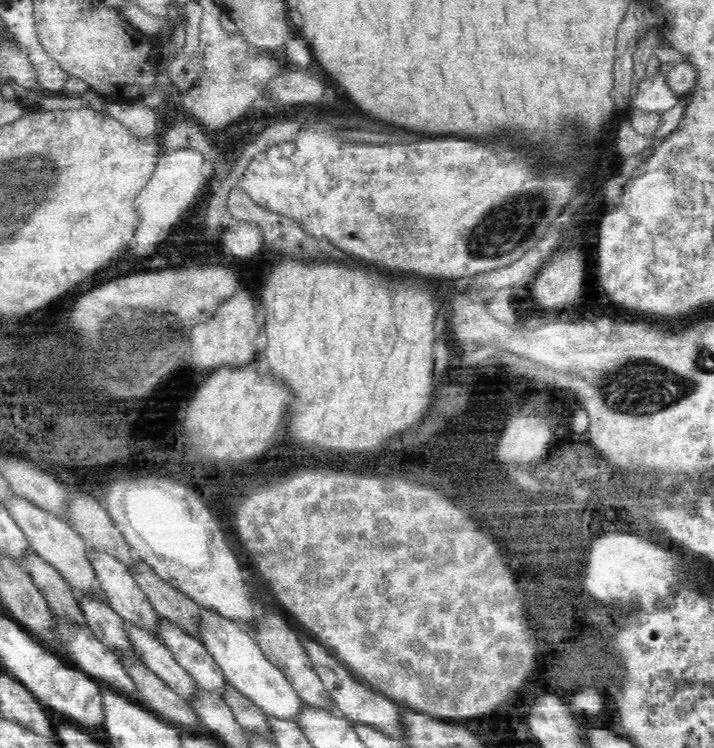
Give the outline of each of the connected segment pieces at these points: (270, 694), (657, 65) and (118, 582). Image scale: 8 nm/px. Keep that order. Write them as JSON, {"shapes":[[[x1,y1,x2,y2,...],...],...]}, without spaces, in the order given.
{"shapes":[[[208,609,202,610,201,627,205,645,222,667,229,684,250,699,268,718,293,722,299,726,300,715,308,706,298,696,285,674,265,657,257,639]],[[654,60,650,72,660,75,668,89,681,97,684,92,688,92,694,86,694,78,696,78,694,68,686,62,661,63]],[[94,551,93,553,88,552,88,556,92,563,94,563,94,569,96,569,100,584,108,595,107,602,109,605,128,622,128,624,132,624,138,627,138,629,148,633,152,639,156,639,156,643,162,643,162,645,167,646,161,631,163,629,161,628,161,624,164,618,159,611,154,608,149,596,141,589,132,571,124,566,124,564,121,564,118,559,106,553,96,553,96,551]]]}

